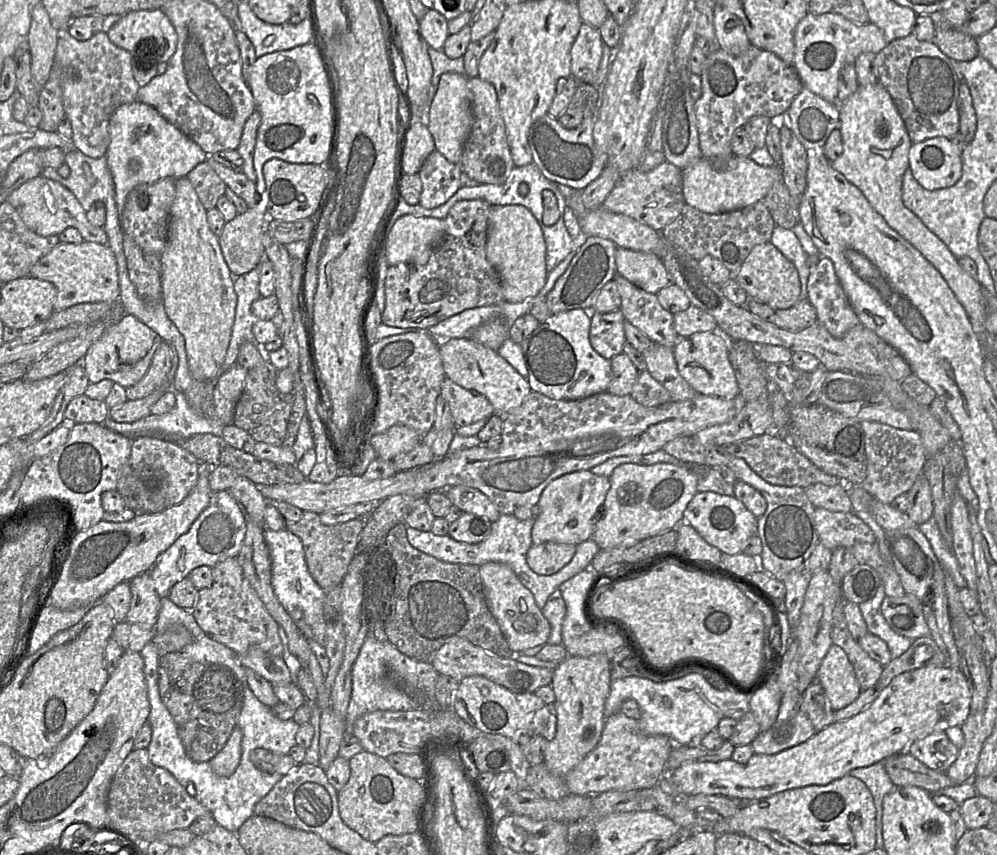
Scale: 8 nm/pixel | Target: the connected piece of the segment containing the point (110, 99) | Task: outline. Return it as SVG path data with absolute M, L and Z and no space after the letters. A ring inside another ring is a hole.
M68 27L58 30L54 64L61 69L65 115L71 123L71 140L75 148L88 157L97 159L106 154L110 141L109 121L112 114L121 105L137 100L137 91L140 86L133 77L132 57L128 51L114 45L106 32L100 31L86 41L79 41L70 35Z

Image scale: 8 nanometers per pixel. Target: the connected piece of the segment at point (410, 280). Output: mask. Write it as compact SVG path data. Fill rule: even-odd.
M481 199L456 202L444 219L445 240L434 250L426 264L402 262L389 266L382 324L428 330L464 310L505 301L500 277L486 257L490 207Z

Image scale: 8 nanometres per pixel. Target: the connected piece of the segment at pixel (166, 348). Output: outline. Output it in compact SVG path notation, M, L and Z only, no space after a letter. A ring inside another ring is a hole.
M162 342L145 376L134 386L126 388L128 400L142 399L160 388L165 383L171 367L172 346L167 342Z

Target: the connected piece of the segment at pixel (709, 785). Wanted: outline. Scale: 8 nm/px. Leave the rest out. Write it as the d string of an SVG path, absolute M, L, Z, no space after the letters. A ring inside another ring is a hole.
M925 666L901 673L880 693L864 711L852 718L833 722L809 740L777 754L754 754L747 762L693 762L669 772L675 792L681 797L697 794L722 795L729 798L759 801L774 794L810 785L827 785L856 768L871 766L906 752L914 741L936 732L961 726L970 714L971 690L963 672L950 666Z

